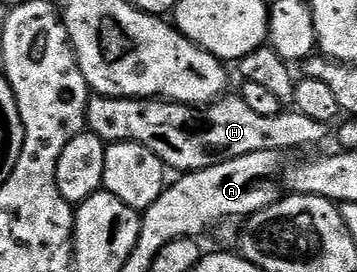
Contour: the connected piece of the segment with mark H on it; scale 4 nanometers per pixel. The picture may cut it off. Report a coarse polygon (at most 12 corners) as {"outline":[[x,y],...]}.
{"outline":[[91,96],[89,132],[195,173],[252,151],[318,145],[328,126],[209,105]]}

